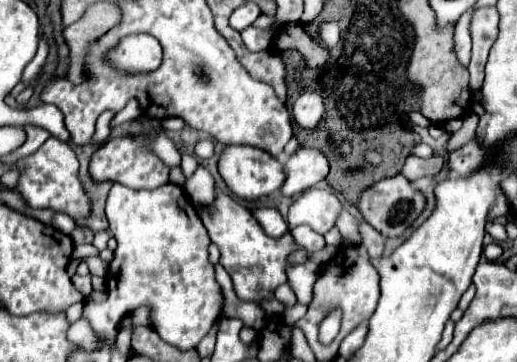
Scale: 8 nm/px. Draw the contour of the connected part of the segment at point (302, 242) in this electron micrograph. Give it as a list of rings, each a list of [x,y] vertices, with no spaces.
[[[301,224],[301,226],[293,228],[293,230],[291,230],[291,234],[293,234],[295,242],[307,250],[307,256],[311,256],[311,254],[319,252],[319,250],[326,246],[324,237],[314,232],[309,226],[306,226],[305,224]]]

